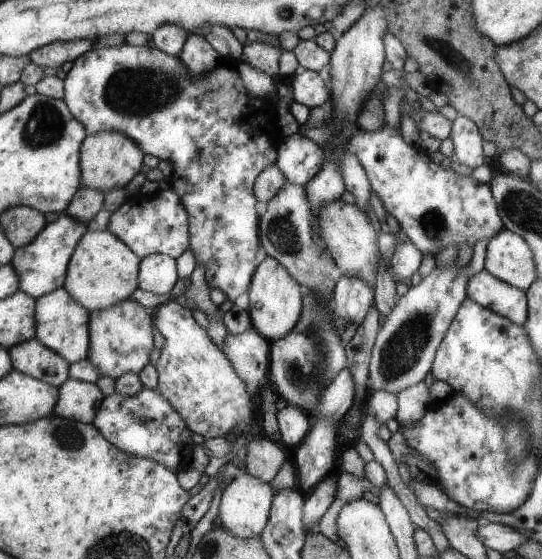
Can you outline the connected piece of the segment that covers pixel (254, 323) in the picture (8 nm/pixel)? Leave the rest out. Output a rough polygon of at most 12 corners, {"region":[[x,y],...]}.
{"region":[[263,255],[246,292],[250,328],[267,343],[294,330],[303,289]]}

